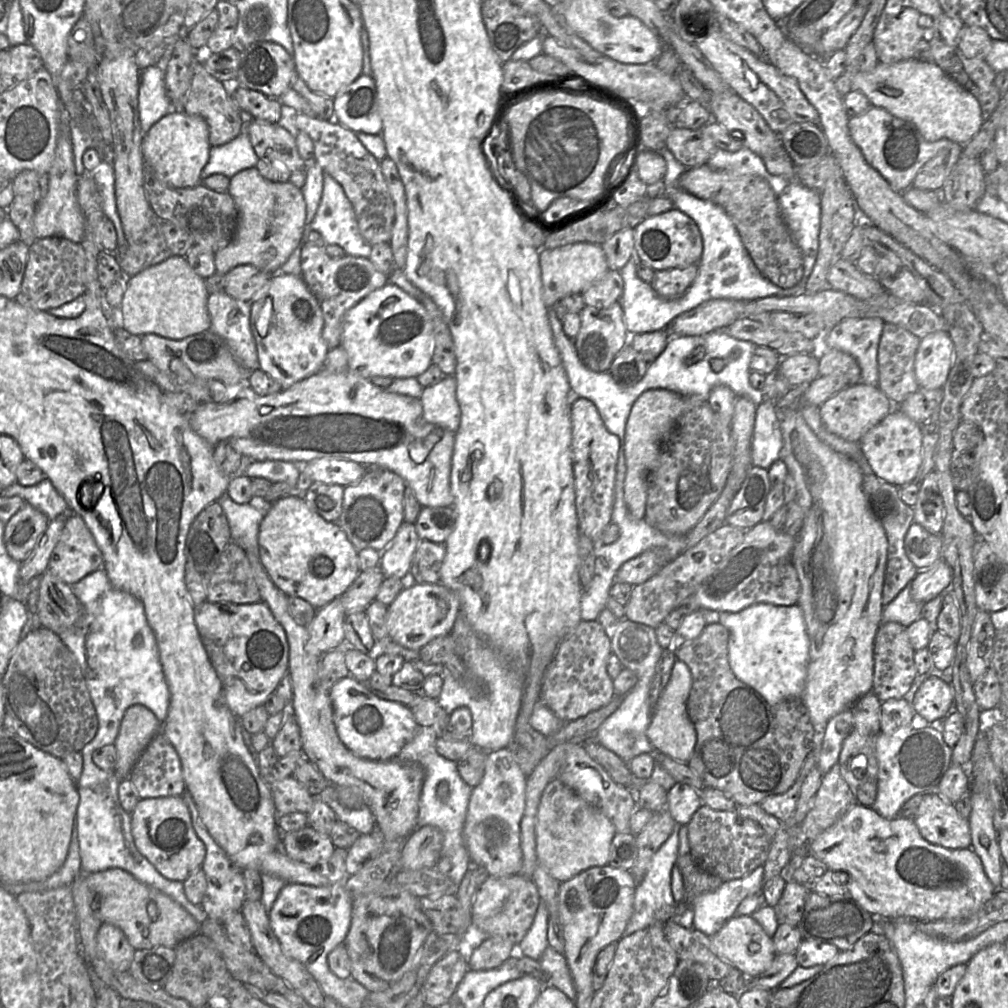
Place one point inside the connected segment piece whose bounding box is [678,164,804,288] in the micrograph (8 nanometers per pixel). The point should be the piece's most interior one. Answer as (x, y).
(750, 202)

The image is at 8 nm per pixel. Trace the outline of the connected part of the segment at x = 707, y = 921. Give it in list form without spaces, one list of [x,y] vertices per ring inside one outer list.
[[[763,867],[749,875],[722,882],[715,890],[698,895],[691,900],[693,928],[711,937],[730,918],[747,896],[760,893],[763,885]]]

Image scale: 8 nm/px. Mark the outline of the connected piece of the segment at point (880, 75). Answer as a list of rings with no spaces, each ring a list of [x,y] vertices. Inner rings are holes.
[[[903,60],[893,64],[878,64],[870,72],[858,71],[852,79],[851,90],[862,92],[872,106],[883,108],[893,116],[916,125],[928,142],[948,139],[964,145],[979,132],[983,123],[977,99],[950,78],[939,66],[923,60]]]

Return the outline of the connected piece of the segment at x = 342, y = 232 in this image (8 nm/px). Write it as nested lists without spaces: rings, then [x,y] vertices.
[[[324,173],[323,193],[310,229],[320,233],[326,244],[338,245],[347,255],[369,258],[372,246],[361,236],[354,208],[342,186],[329,174]]]

